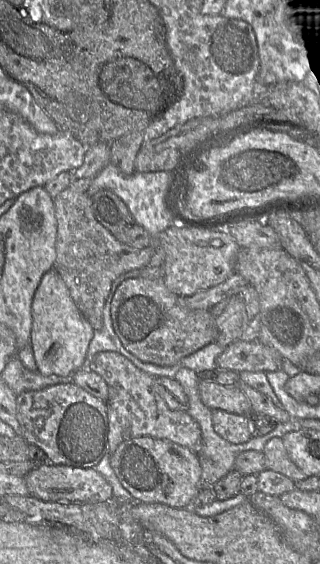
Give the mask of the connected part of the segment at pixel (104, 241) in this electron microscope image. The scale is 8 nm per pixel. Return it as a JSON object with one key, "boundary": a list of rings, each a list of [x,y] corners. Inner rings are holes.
{"boundary":[[[66,188],[54,198],[57,220],[56,259],[53,268],[69,289],[70,296],[94,330],[103,325],[103,309],[112,283],[120,275],[141,270],[155,254],[155,249],[136,249],[121,243],[95,218],[91,196]]]}

